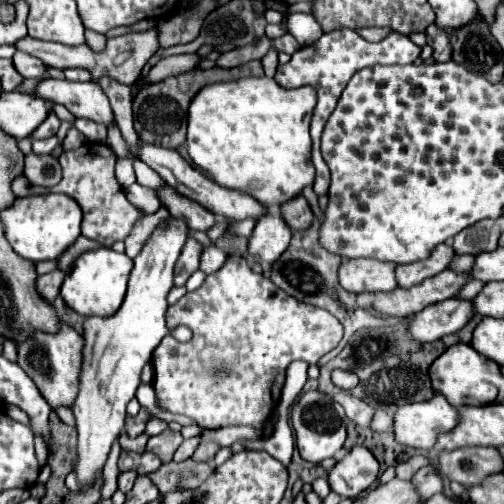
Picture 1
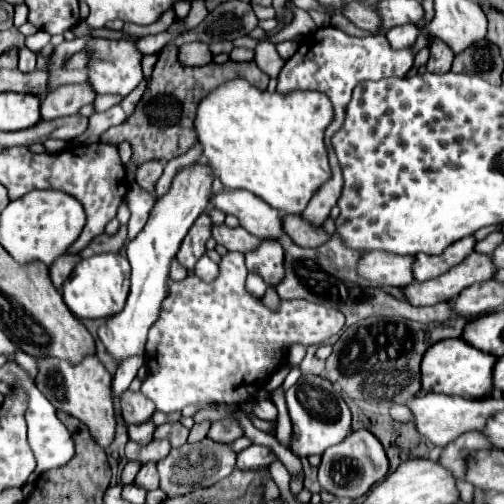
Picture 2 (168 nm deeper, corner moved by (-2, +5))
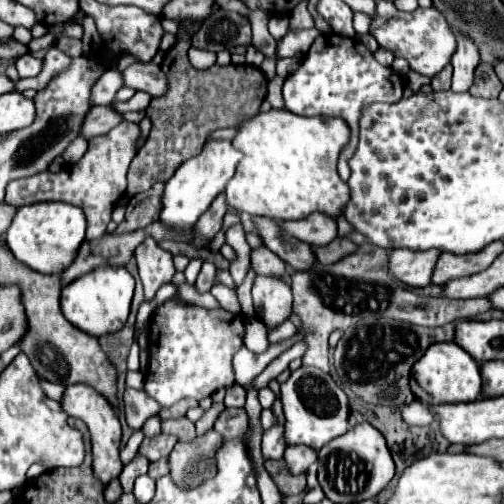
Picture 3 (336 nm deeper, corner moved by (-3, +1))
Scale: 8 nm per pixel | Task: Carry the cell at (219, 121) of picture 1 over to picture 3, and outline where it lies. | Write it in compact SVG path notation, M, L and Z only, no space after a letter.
M271 109L243 119L231 141L243 151L243 159L225 187L227 203L237 211L279 221L305 219L313 211L337 217L349 201L349 187L337 175L337 157L347 141L349 127L335 117L301 117Z

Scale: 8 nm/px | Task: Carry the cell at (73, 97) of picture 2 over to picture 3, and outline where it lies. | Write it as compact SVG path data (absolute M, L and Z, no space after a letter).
M109 67L91 87L91 105L109 105L115 93L123 87L123 77L115 67Z

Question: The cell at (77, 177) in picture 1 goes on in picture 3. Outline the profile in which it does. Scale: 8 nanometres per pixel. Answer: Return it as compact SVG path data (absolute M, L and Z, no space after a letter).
M123 119L107 135L89 139L87 153L77 163L65 165L59 173L41 171L39 175L11 181L7 185L5 201L13 207L23 207L23 205L41 203L41 201L63 201L63 203L77 205L85 211L85 217L87 217L87 239L89 241L99 239L105 233L107 223L111 221L113 207L125 195L127 169L129 169L129 163L135 155L137 137L139 137L137 123Z

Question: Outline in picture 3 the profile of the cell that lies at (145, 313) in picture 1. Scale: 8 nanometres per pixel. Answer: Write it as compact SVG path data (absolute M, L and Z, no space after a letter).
M209 141L205 143L203 151L197 157L191 157L181 163L181 167L175 171L175 175L165 183L163 191L163 209L159 215L159 221L173 233L183 235L189 231L197 219L211 207L213 199L225 191L225 185L235 173L235 167L243 153L231 145L231 141Z

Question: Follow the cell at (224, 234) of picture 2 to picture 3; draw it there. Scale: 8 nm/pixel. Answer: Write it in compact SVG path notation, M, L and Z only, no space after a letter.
M257 247L251 249L251 265L255 269L255 273L259 275L279 275L279 277L287 277L287 267L285 263L267 247Z

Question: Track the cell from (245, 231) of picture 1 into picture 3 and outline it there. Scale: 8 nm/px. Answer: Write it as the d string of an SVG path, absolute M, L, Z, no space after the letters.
M204 262L201 271L197 277L195 283L196 289L200 293L209 292L213 286L214 279L216 277L217 269L211 262Z

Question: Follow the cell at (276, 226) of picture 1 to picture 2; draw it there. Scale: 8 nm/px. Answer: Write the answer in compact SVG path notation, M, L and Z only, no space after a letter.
M262 241L256 251L246 253L246 267L264 279L266 285L276 287L284 279L284 251L278 241Z

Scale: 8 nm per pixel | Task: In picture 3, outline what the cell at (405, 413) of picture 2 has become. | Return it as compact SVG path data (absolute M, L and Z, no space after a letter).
M413 401L409 405L401 407L401 417L407 425L431 425L433 423L433 413L427 405L421 401Z

